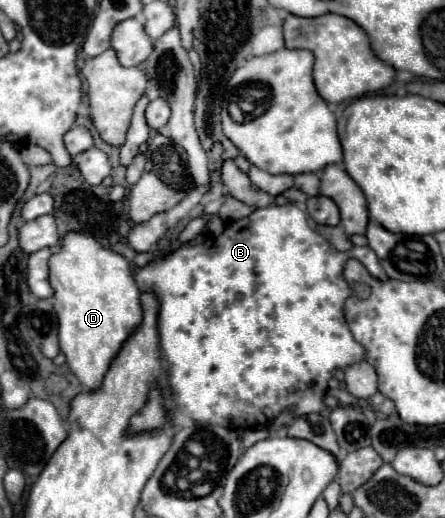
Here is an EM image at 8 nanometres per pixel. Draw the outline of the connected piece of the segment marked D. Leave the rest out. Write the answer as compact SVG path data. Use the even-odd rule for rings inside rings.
M72 230L64 234L60 248L52 252L48 266L50 284L54 288L50 302L58 316L60 350L66 354L66 364L76 378L88 386L88 390L96 390L122 342L142 322L140 290L126 258L100 246L92 234Z

